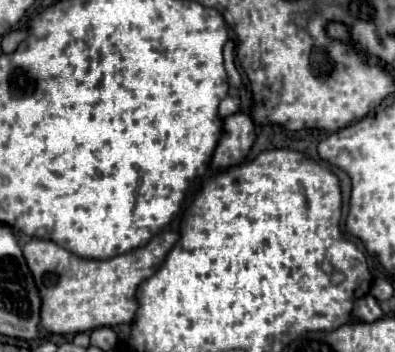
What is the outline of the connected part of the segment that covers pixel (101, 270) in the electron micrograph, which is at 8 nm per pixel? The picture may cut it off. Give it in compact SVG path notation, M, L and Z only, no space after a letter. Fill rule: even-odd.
M164 230L146 246L110 260L86 260L50 240L30 240L24 246L24 258L42 298L40 326L50 334L78 334L100 326L130 324L138 308L136 288L162 266L176 240L176 232Z

